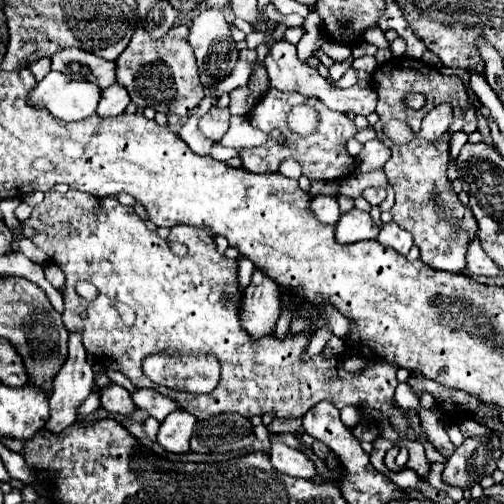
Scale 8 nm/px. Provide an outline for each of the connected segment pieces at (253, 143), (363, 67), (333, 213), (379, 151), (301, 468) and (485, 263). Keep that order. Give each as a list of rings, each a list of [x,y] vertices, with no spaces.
[[[231,119],[229,131],[221,139],[221,145],[233,147],[233,149],[251,149],[259,147],[259,143],[265,143],[267,135],[259,129],[255,129],[247,119]]]
[[[361,57],[361,59],[355,59],[353,61],[353,67],[357,71],[365,71],[365,73],[373,73],[377,69],[377,61],[375,57]]]
[[[317,195],[313,201],[311,201],[311,209],[313,209],[313,215],[319,219],[319,221],[325,221],[329,225],[335,225],[341,217],[339,213],[339,205],[337,205],[337,199],[335,197],[325,197],[325,195]]]
[[[379,139],[367,141],[363,145],[363,151],[357,155],[357,169],[363,173],[381,169],[389,161],[389,157],[391,157],[391,149],[383,145]]]
[[[273,441],[269,457],[271,457],[273,467],[275,467],[277,471],[285,473],[285,475],[301,477],[301,479],[311,479],[311,477],[317,475],[315,463],[313,463],[303,451],[291,449],[291,447],[287,447],[285,443]]]
[[[473,239],[467,245],[467,271],[469,275],[477,275],[477,277],[495,277],[499,273],[499,267],[483,251],[479,239]]]

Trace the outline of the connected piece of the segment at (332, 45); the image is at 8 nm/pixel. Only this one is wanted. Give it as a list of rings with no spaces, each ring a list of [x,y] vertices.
[[[325,41],[323,47],[321,47],[333,61],[341,63],[341,61],[347,61],[351,57],[351,47],[343,47],[343,45],[337,45],[335,41]]]

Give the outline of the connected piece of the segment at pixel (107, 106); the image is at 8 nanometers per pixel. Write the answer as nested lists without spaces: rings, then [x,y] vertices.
[[[113,83],[103,91],[99,107],[97,107],[97,115],[101,115],[101,117],[117,117],[119,113],[125,111],[127,105],[129,105],[127,89],[123,85],[119,85],[119,83]]]

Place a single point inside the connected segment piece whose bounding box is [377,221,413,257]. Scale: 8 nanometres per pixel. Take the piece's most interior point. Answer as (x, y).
(392, 236)

